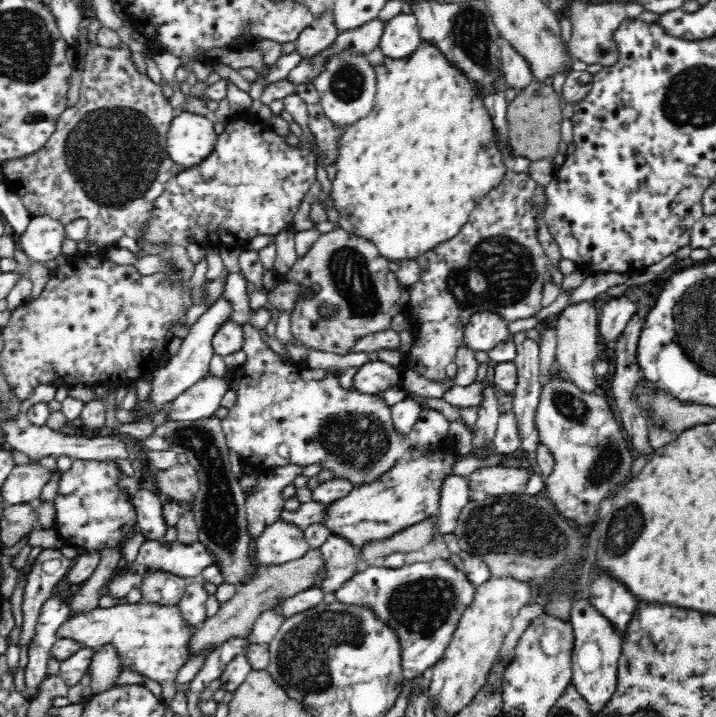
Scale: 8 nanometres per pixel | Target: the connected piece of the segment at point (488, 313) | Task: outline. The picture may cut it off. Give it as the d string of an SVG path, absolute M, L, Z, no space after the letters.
M478 310L468 316L464 337L474 350L489 351L500 344L513 340L510 334L510 320L494 310Z

